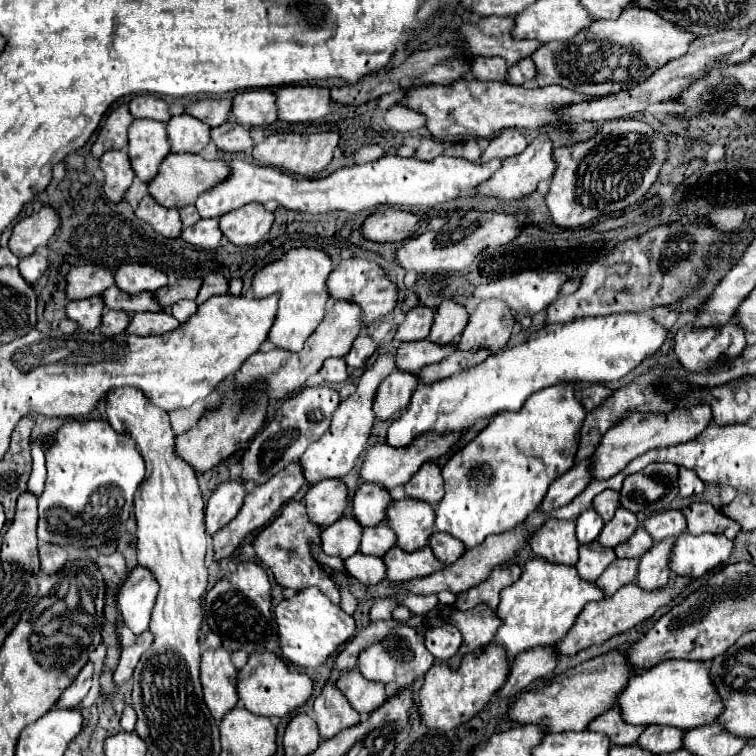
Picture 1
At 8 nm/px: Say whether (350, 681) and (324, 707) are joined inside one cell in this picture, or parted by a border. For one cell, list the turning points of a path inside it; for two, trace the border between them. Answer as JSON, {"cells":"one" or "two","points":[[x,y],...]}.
{"cells":"two","points":[[336,685],[336,687],[343,693],[343,696],[347,698],[348,703],[351,705],[351,708],[354,708],[360,715]]}

